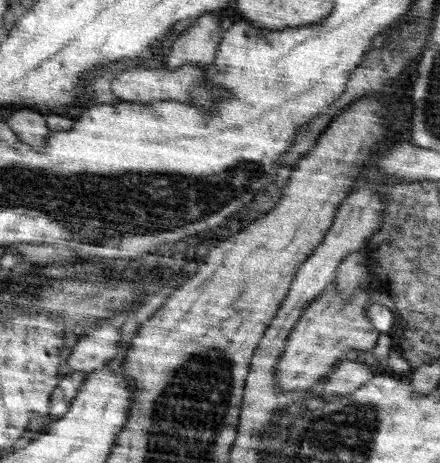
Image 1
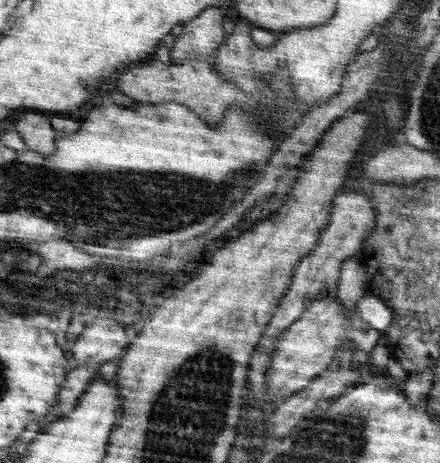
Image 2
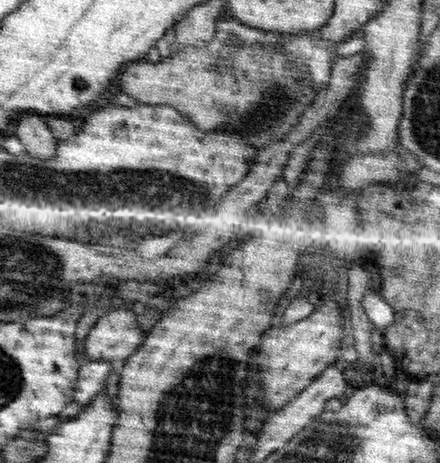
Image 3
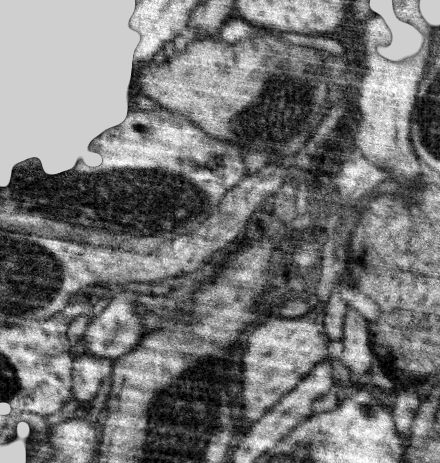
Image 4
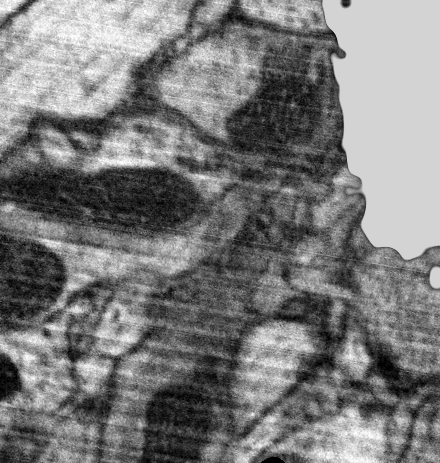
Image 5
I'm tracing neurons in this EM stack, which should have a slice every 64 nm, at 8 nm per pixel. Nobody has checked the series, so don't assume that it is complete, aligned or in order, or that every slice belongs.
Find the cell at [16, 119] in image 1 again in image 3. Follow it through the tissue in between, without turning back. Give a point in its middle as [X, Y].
[40, 139]

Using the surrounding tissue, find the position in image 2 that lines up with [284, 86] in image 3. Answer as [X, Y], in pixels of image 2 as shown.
[291, 87]

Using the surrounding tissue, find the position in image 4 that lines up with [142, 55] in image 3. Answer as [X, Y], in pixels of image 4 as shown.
[149, 56]

